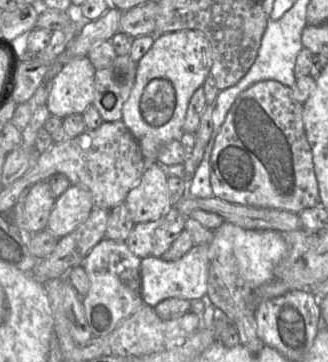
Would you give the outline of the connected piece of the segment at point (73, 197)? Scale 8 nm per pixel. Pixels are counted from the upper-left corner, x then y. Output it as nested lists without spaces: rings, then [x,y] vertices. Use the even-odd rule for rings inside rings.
[[[70,185],[56,198],[46,229],[60,239],[84,222],[93,208],[90,192],[82,187]]]

